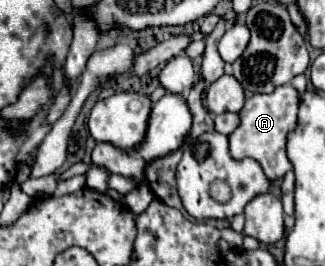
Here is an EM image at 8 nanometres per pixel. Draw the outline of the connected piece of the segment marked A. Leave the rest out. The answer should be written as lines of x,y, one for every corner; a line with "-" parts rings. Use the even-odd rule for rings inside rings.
291,84
277,86
271,94
253,94
245,100
245,106
239,112
239,126
229,136
231,144
231,156
235,160
241,158
255,158
261,168
265,170
265,176
269,180
281,178
289,166
287,158
287,136
297,128
297,108
299,108
299,92

